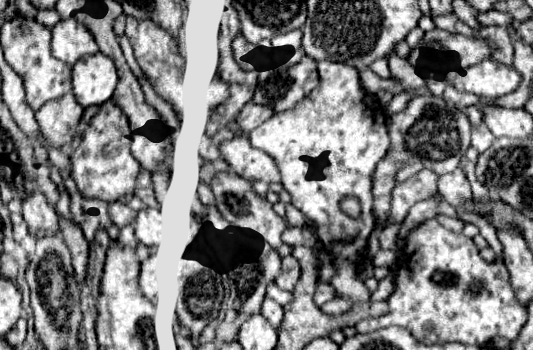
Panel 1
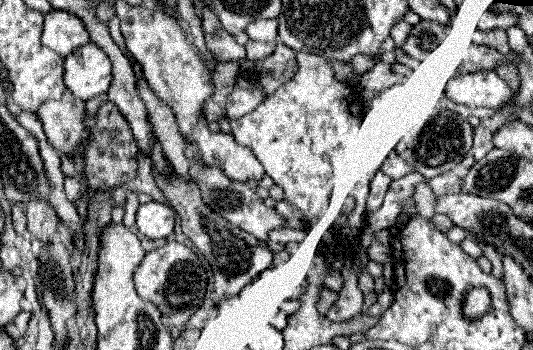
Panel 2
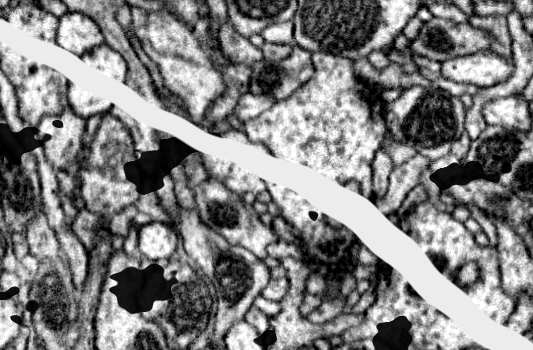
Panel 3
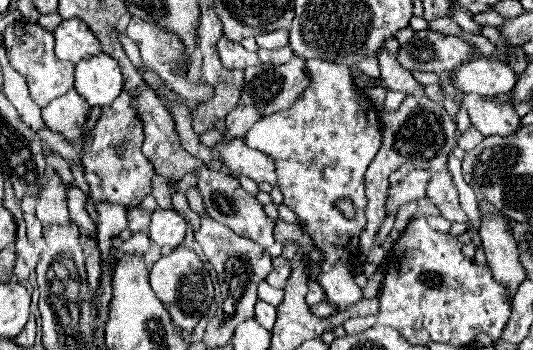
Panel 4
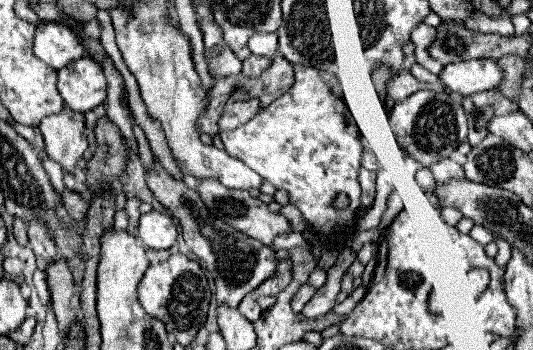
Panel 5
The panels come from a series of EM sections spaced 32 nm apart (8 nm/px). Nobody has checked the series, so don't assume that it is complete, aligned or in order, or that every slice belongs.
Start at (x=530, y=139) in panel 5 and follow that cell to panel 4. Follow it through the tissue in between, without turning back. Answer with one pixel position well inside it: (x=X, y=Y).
(x=489, y=119)

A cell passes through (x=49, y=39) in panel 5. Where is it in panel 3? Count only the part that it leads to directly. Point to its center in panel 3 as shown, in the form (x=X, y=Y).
(x=77, y=33)

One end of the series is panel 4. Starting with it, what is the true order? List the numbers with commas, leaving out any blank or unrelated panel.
4, 1, 3, 2, 5

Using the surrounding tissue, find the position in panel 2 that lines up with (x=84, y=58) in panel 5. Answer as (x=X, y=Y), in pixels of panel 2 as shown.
(x=90, y=44)

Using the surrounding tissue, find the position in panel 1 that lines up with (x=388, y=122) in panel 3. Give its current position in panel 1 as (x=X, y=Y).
(x=390, y=134)

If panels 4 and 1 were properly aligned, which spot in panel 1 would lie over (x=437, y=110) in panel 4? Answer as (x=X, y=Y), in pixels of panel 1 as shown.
(x=448, y=111)

